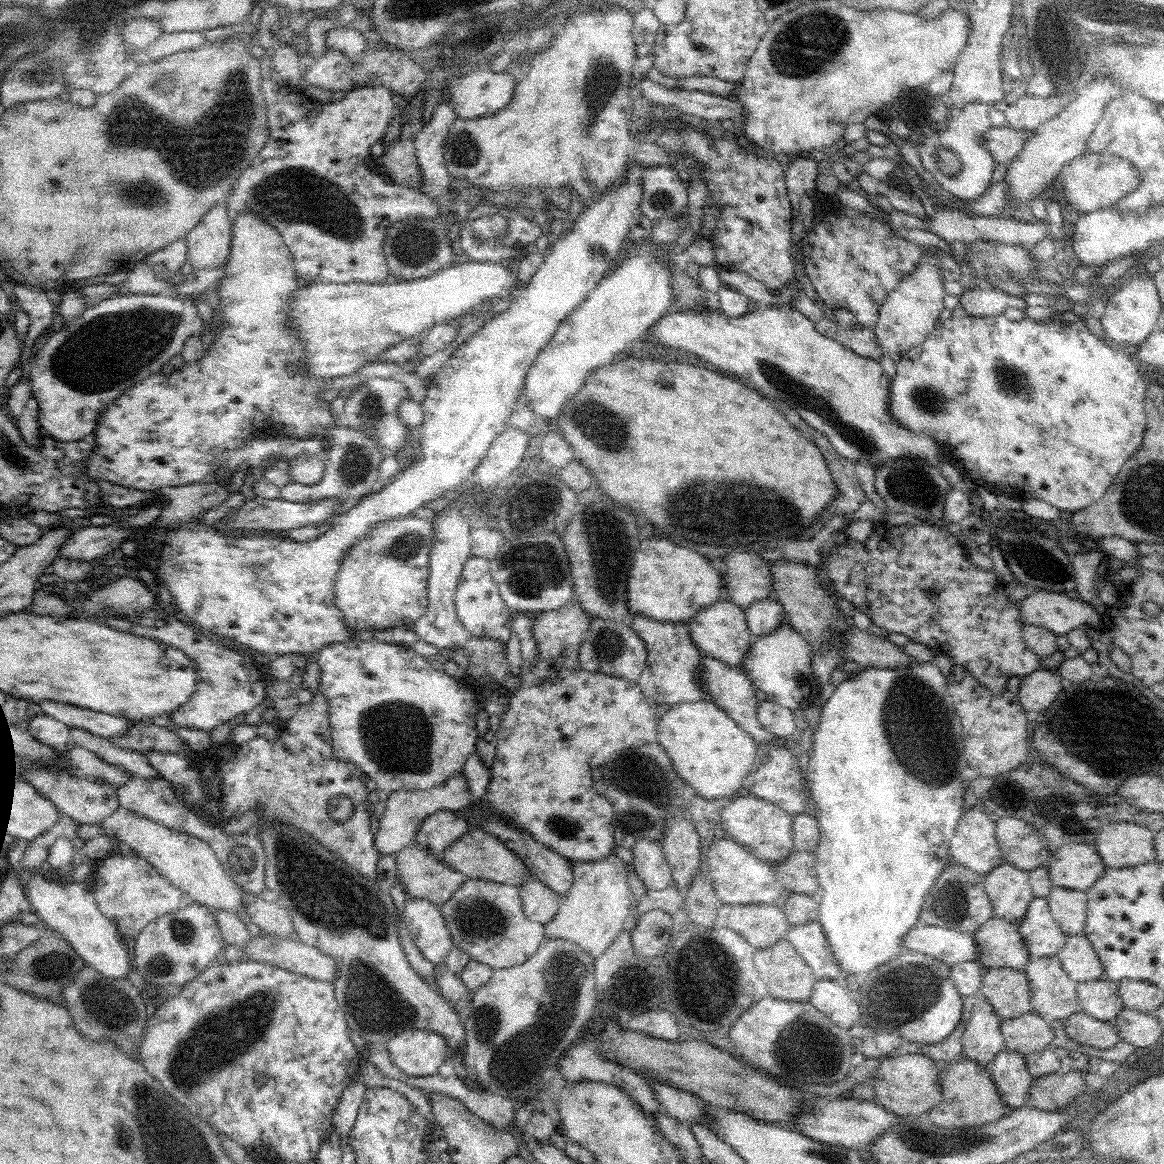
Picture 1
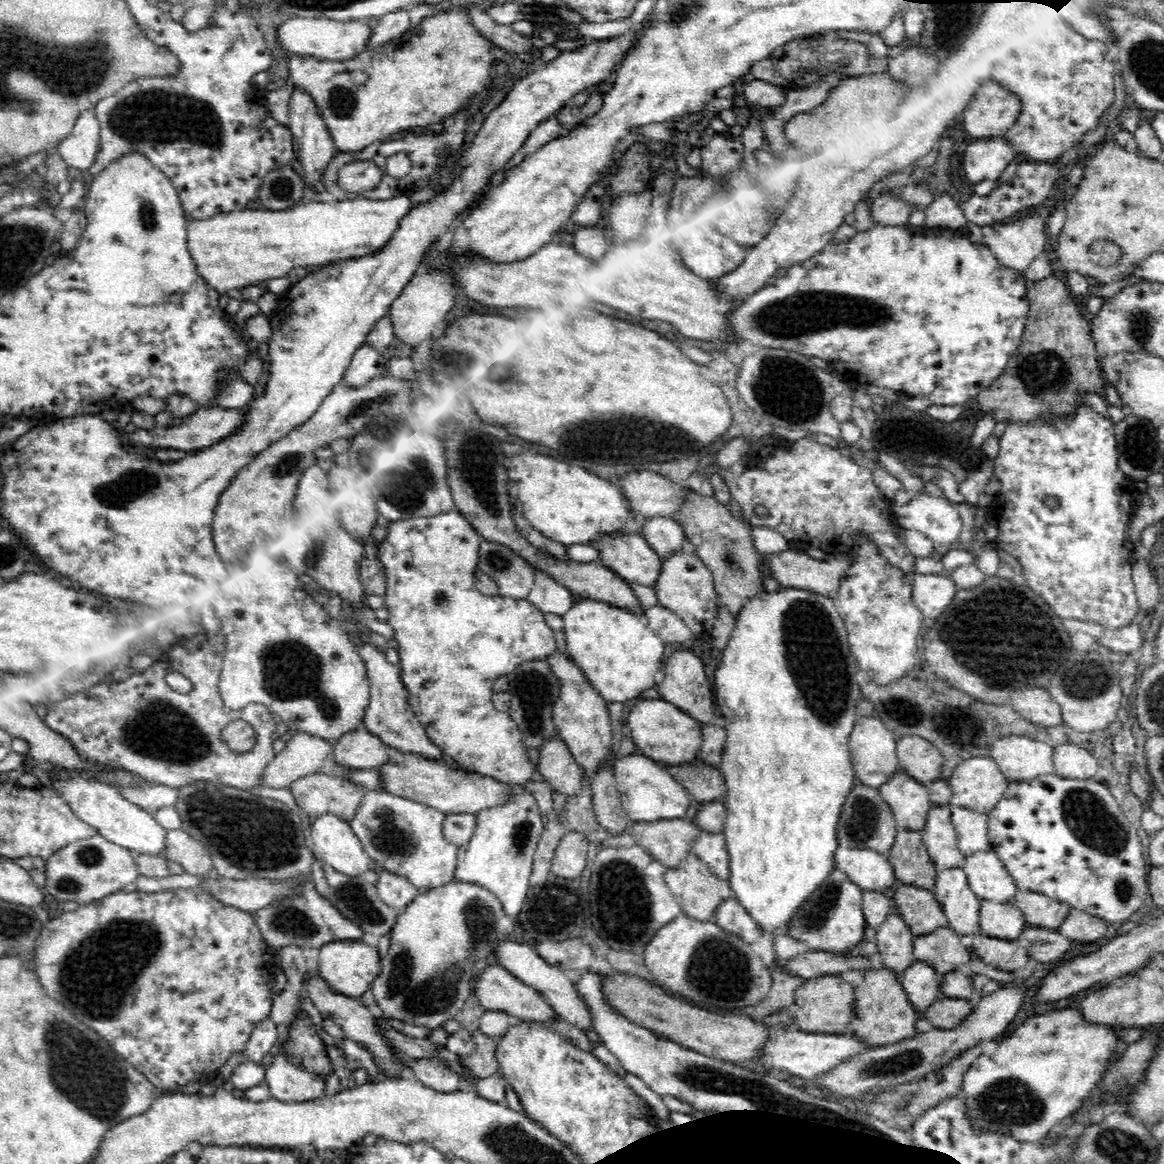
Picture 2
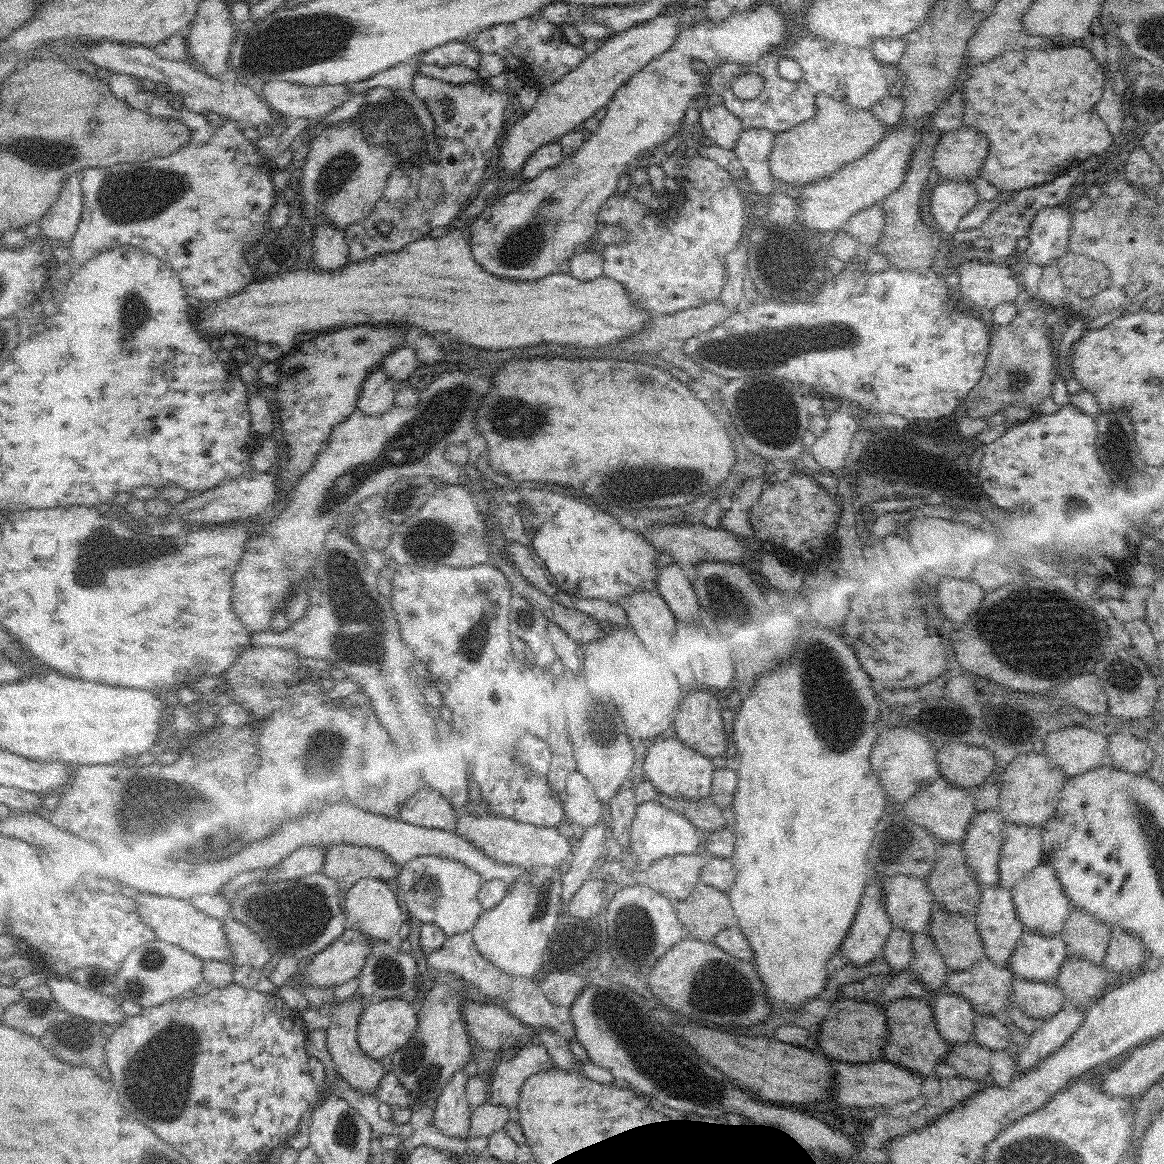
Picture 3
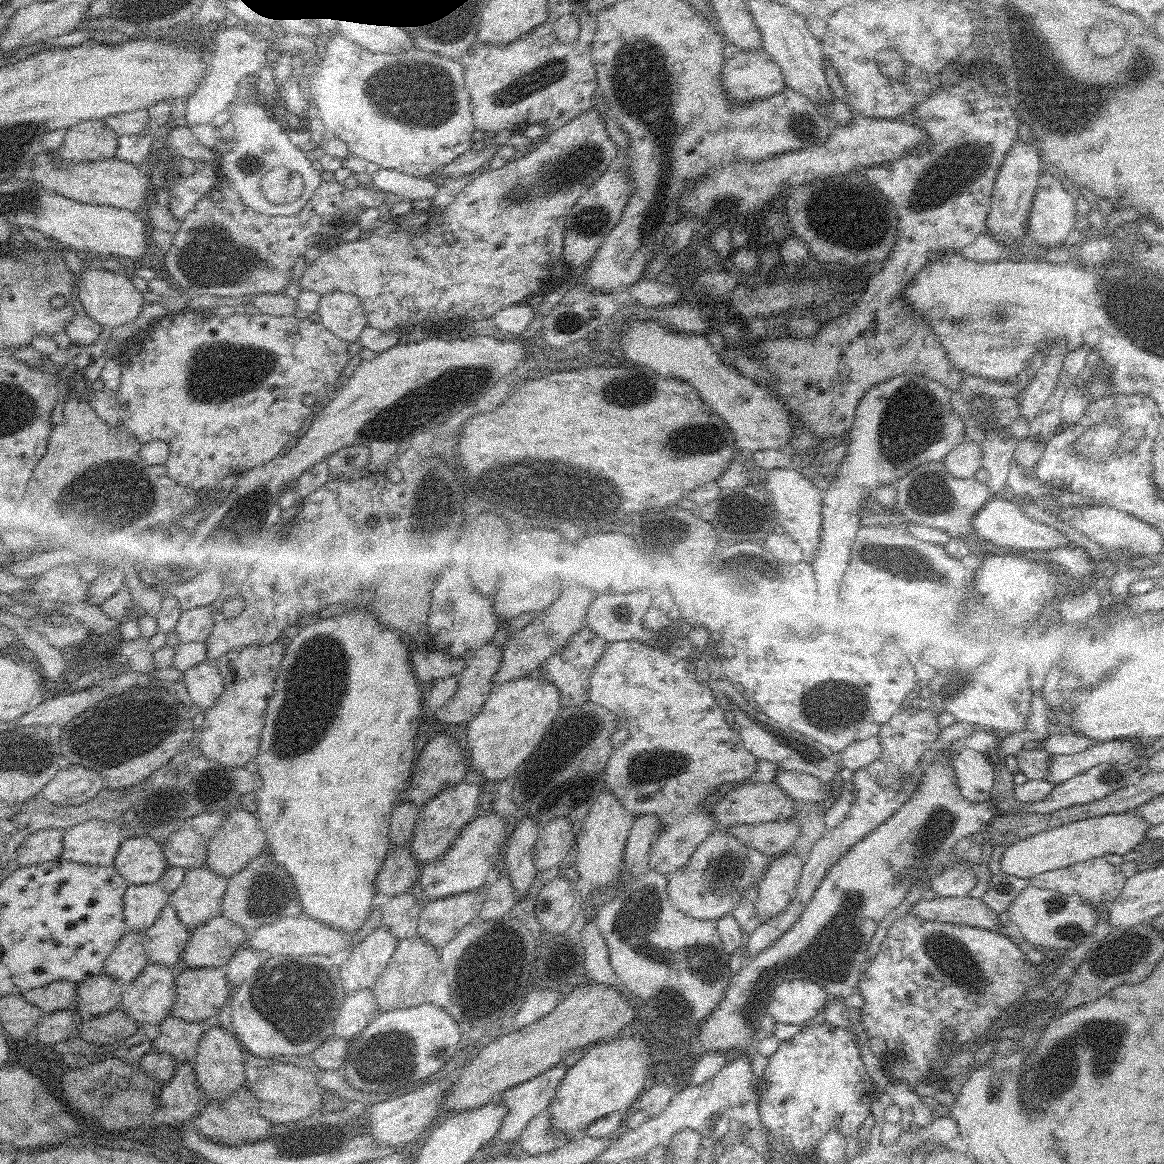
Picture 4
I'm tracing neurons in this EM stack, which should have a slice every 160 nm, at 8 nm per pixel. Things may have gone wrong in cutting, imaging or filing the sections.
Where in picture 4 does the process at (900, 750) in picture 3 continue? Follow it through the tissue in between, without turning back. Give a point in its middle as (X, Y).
(240, 840)

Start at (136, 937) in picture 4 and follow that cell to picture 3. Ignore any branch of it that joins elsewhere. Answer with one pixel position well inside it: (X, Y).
(1040, 905)

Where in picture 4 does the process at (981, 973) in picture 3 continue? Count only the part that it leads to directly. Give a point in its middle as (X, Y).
(178, 1038)

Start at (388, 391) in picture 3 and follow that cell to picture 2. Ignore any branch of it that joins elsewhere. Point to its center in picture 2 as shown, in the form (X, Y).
(367, 363)

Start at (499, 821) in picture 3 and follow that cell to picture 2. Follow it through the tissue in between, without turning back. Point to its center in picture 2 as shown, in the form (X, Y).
(407, 776)

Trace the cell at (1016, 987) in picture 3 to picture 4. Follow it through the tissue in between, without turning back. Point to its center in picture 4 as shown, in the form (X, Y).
(113, 1026)

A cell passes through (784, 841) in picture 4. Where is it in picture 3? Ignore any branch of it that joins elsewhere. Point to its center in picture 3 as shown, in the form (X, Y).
(351, 864)

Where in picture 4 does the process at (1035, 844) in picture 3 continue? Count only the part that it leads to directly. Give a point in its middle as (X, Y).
(142, 902)

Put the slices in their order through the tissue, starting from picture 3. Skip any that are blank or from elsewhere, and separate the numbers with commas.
3, 2, 1, 4

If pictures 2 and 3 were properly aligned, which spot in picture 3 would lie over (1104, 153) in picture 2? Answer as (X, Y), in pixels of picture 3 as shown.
(1090, 183)

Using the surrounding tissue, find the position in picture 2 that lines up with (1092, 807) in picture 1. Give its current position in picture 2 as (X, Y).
(982, 725)

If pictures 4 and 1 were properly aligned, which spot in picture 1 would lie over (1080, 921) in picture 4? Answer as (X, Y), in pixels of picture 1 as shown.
(135, 953)

